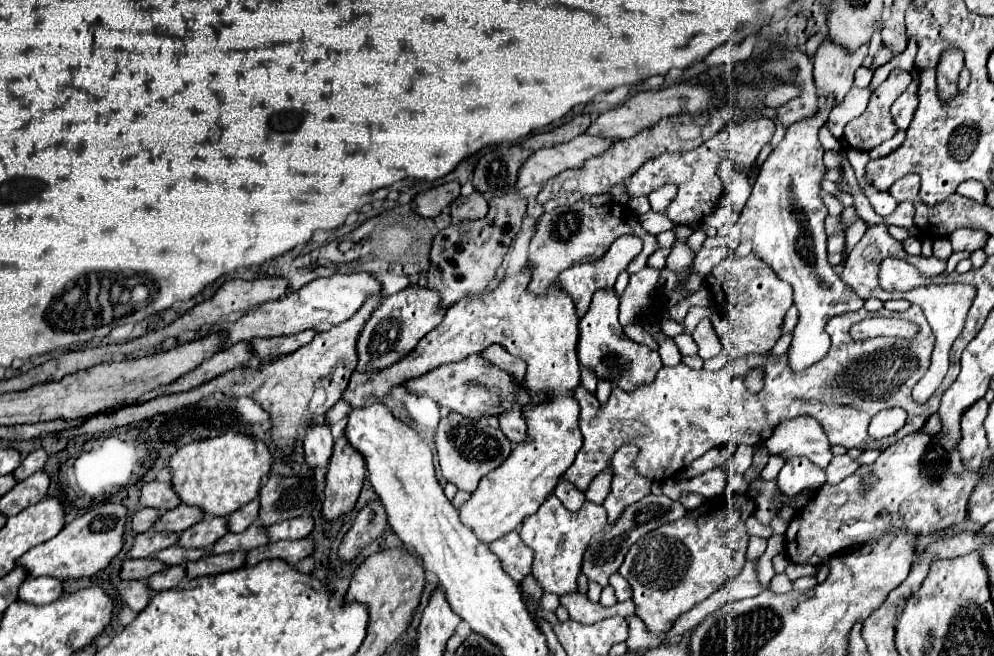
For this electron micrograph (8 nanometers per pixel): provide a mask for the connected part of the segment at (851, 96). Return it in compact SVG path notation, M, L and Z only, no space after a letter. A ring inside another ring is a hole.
M852 87L852 91L848 91L848 95L844 97L844 101L838 103L838 105L830 111L828 131L832 133L832 137L842 139L846 123L866 111L866 105L868 105L870 95L872 95L870 89L860 89L860 87Z

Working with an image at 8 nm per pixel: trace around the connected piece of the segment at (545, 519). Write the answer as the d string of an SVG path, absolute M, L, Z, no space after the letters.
M550 493L540 509L524 519L520 527L520 539L534 549L534 579L540 581L546 593L566 595L576 591L576 577L580 573L582 555L590 545L590 539L596 533L602 533L606 527L606 509L602 505L584 503L580 511L568 511L560 499Z

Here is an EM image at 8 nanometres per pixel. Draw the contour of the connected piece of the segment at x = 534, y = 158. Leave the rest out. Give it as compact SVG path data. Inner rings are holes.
M578 135L568 143L560 143L550 149L538 149L526 159L522 169L518 171L516 189L522 189L530 183L546 183L548 179L556 177L558 173L566 169L578 169L584 165L586 159L590 159L592 155L600 155L612 143L616 141L590 137L590 135Z

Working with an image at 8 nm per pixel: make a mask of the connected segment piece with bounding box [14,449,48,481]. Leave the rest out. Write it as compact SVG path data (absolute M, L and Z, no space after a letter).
M44 449L32 451L32 453L30 453L30 455L28 455L28 457L22 461L22 465L20 465L20 467L14 471L16 479L18 479L18 481L22 481L22 479L26 479L26 477L34 475L36 471L44 469L46 461L48 461L48 453L46 453Z

